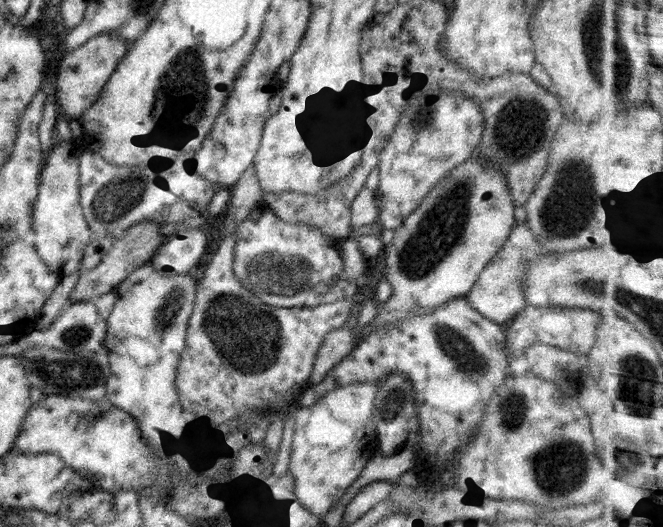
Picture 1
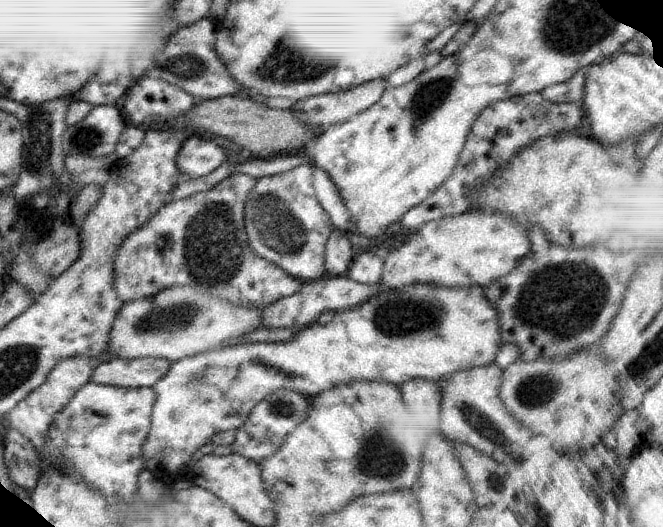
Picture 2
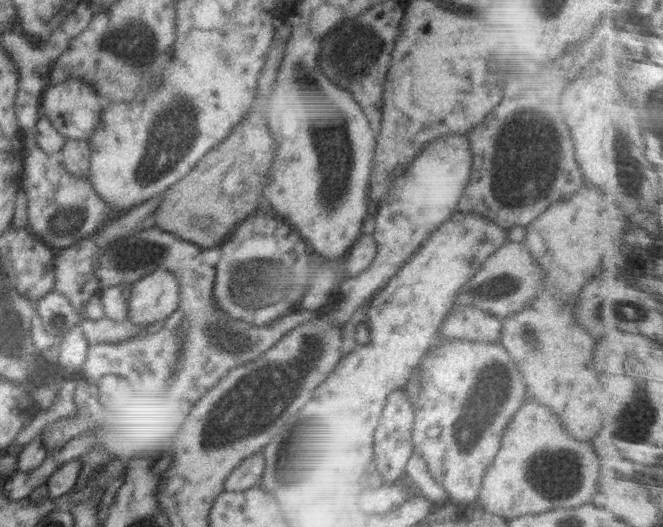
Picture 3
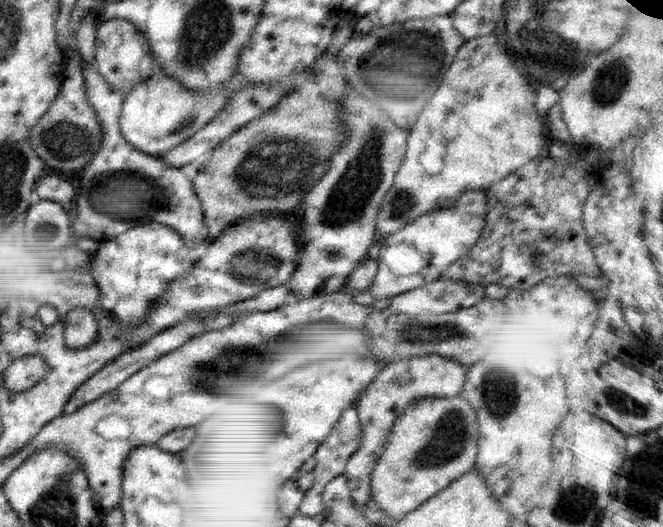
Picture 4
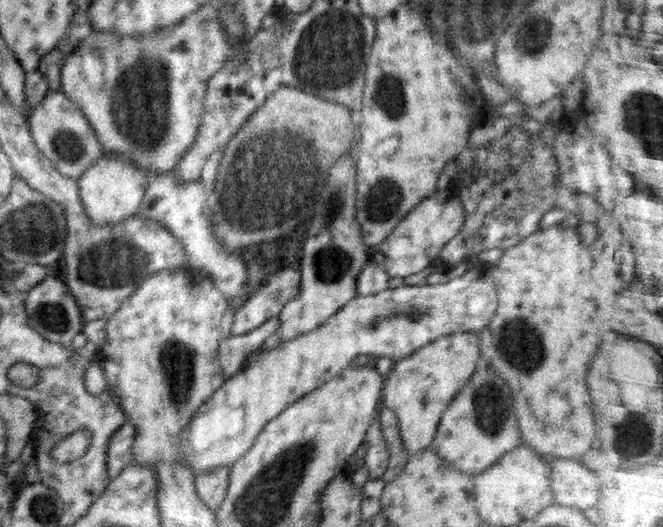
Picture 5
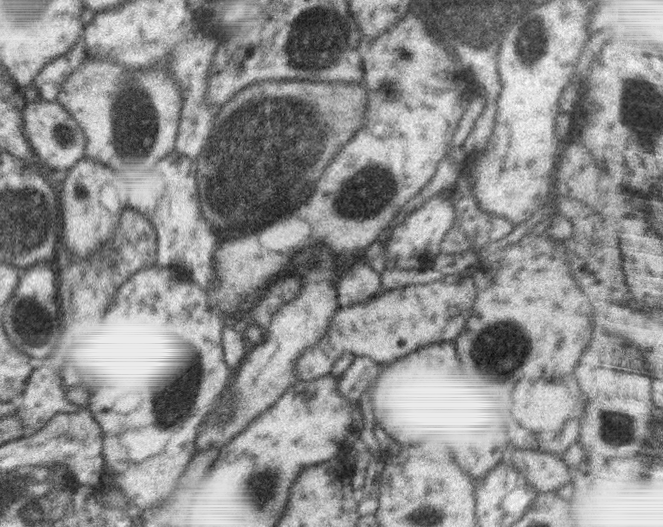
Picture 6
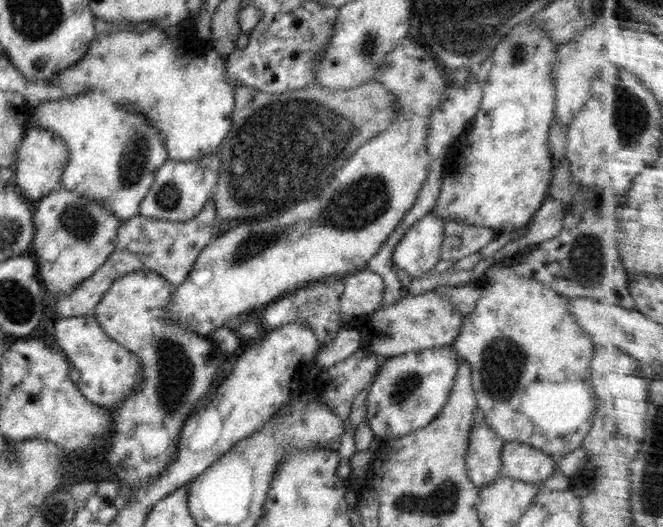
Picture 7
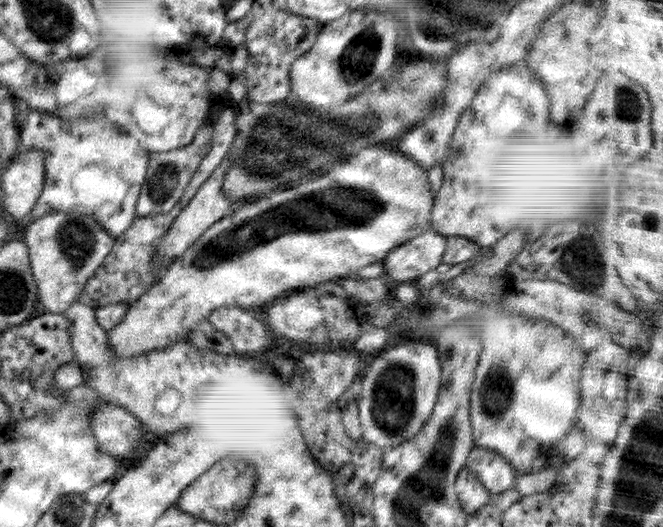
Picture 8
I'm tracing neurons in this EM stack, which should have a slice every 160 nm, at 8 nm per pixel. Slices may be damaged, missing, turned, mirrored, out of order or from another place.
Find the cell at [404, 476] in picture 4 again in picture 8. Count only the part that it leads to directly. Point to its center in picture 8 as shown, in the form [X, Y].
[473, 497]

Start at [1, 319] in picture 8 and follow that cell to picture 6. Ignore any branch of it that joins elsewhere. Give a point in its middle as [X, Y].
[32, 318]

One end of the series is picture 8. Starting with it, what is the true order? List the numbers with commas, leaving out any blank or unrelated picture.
8, 7, 6, 5, 4, 3, 2, 1

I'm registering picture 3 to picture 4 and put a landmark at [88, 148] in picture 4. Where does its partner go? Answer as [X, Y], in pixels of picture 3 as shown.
[65, 223]

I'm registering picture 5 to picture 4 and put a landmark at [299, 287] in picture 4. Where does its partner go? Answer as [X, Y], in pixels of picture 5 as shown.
[312, 300]

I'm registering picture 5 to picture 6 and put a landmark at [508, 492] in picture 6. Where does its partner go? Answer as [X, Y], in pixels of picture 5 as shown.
[514, 494]

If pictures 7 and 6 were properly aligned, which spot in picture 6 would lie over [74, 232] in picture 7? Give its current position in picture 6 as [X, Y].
[82, 223]

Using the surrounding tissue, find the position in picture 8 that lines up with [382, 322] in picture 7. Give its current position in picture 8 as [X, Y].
[383, 316]

